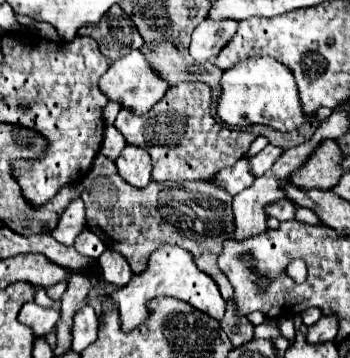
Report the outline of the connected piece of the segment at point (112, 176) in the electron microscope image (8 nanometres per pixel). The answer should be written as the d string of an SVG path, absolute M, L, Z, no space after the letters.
M104 154L94 158L88 180L84 174L82 184L88 228L102 238L108 250L120 252L134 274L146 268L148 256L160 244L178 244L190 250L196 266L214 278L222 298L226 302L232 300L232 284L216 266L216 258L220 256L226 238L232 238L234 232L232 196L224 188L212 186L210 182L150 182L144 188L134 188L120 178L114 160Z

